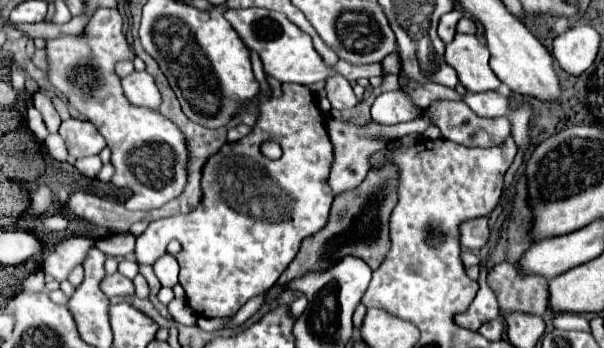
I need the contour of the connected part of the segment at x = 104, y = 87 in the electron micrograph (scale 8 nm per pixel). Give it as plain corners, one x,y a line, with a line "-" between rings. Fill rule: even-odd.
118,21
118,31
84,31
82,37
48,39
46,53
50,61
50,85
64,93
68,101
98,127
112,149
112,165
116,167
112,183
132,189
126,207
132,211
148,211
178,197
188,181
188,147
184,135
170,119
158,111
134,107
124,97
114,65
124,59
134,61
136,55
122,35
122,21
-
78,71
94,71
94,75
86,85
80,85
76,81
-
84,87
90,89
84,91

